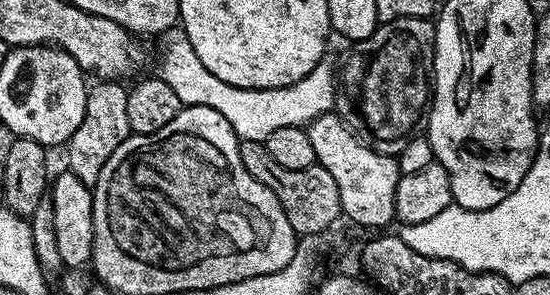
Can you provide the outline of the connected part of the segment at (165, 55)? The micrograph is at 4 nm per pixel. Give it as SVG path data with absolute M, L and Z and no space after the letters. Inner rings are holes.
M176 26L164 33L161 42L161 66L157 70L160 78L165 80L177 93L177 98L184 106L204 106L217 108L225 120L233 128L233 132L244 142L266 143L269 132L277 128L290 126L306 127L322 114L332 113L335 107L335 70L327 60L319 62L313 72L309 72L297 84L277 88L276 90L246 90L233 84L225 84L225 80L217 80L201 60L197 60L197 52L193 52L193 44L182 27Z

